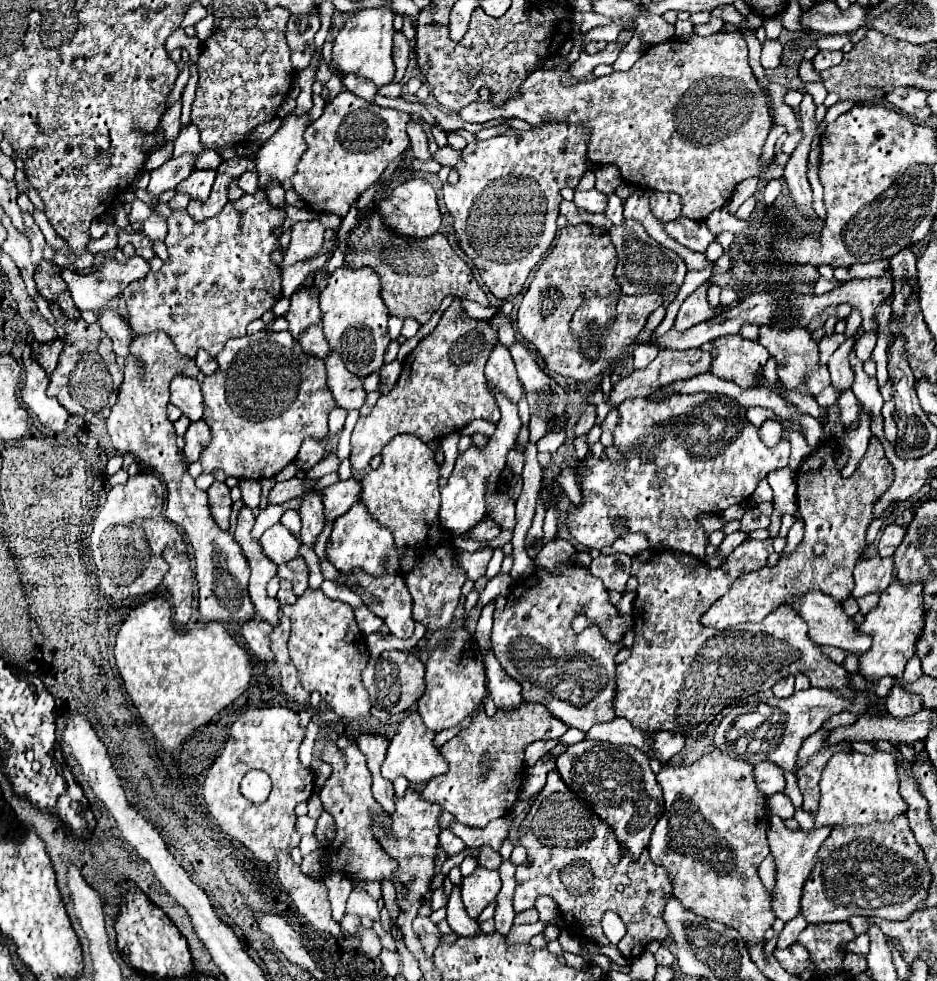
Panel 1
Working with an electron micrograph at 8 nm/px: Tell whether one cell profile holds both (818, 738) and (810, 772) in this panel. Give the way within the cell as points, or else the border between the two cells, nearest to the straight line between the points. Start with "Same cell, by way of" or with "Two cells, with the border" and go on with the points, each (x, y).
Two cells, with the border (797, 768), (801, 768), (816, 752), (819, 752), (819, 749), (822, 749), (823, 747)

